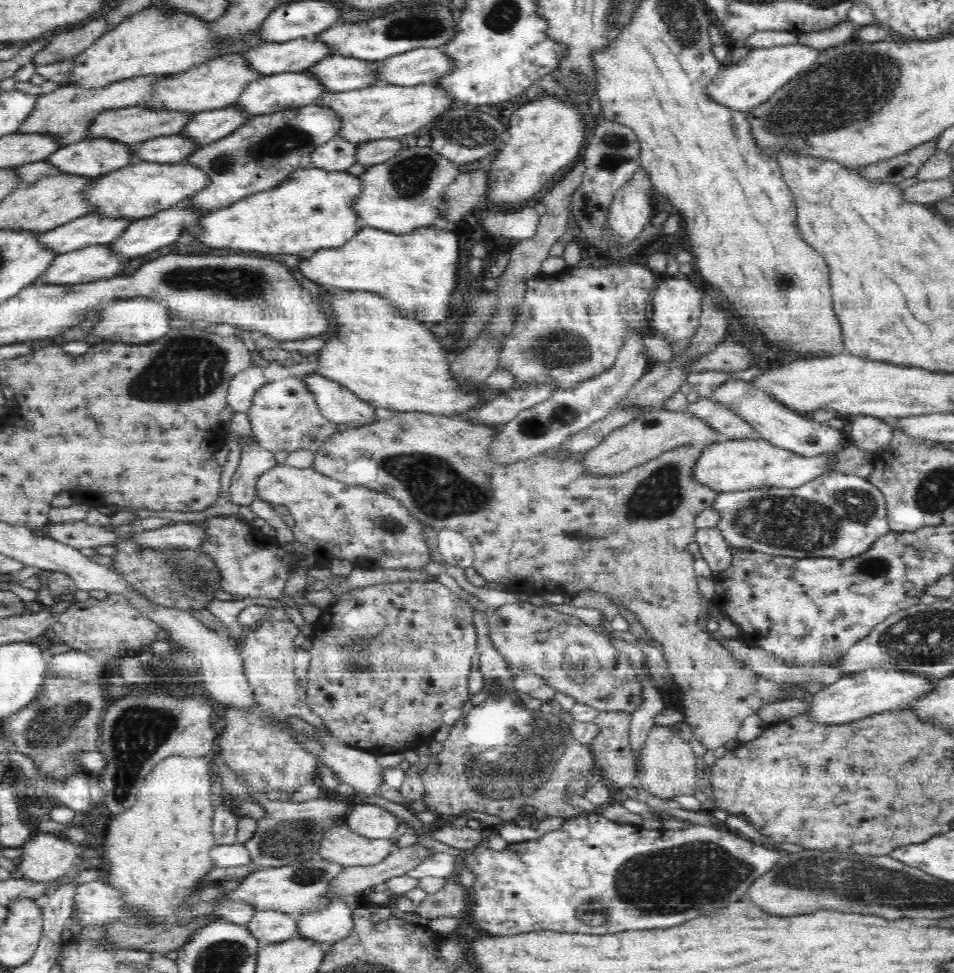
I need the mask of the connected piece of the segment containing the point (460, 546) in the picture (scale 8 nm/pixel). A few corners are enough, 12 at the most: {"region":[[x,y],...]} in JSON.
{"region":[[454,530],[437,531],[438,550],[458,568],[473,566],[469,540]]}

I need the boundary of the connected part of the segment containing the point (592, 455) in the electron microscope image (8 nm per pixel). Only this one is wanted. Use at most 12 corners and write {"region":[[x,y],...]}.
{"region":[[684,411],[642,413],[580,456],[586,479],[616,477],[684,446],[710,445]]}

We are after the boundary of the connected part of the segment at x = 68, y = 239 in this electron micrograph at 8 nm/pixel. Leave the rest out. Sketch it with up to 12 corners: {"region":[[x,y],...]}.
{"region":[[88,214],[37,233],[58,256],[106,245],[132,220]]}

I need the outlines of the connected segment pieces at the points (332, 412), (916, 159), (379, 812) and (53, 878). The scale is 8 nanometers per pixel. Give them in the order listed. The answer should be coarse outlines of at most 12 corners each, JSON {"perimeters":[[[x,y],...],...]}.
{"perimeters":[[[316,374],[305,378],[332,422],[364,428],[376,407]],[[936,140],[857,175],[866,182],[898,185],[936,152]],[[356,804],[345,821],[370,839],[393,839],[404,828],[378,804]],[[36,831],[21,847],[16,877],[48,889],[75,864],[79,845]]]}

